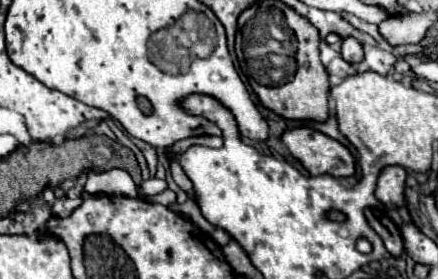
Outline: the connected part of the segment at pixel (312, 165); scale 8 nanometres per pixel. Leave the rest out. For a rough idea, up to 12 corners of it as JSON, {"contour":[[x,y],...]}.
{"contour":[[310,127],[282,143],[312,175],[354,175],[348,147]]}

